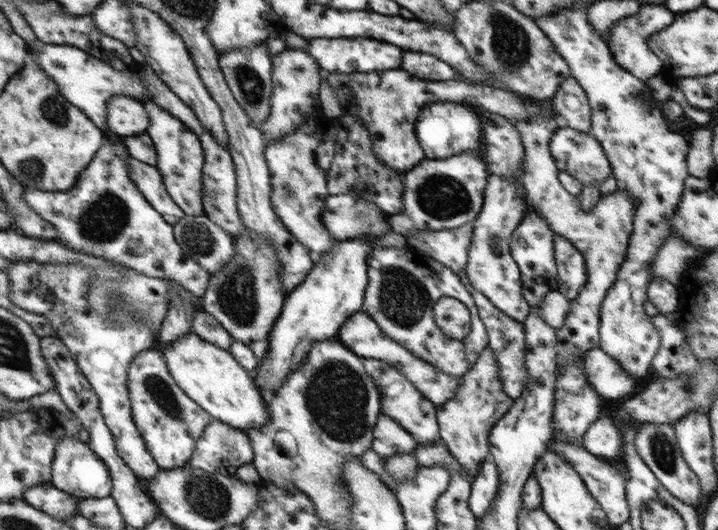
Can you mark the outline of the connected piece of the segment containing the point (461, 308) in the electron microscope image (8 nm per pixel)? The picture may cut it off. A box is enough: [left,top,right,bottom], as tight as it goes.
[434,297,471,340]

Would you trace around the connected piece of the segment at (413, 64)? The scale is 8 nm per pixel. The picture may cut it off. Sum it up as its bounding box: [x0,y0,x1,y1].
[402,52,456,81]

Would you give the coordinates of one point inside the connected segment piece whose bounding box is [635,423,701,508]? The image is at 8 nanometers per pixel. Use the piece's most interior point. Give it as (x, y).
(658, 446)

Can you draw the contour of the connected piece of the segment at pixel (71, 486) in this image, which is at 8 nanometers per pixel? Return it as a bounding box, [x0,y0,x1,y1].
[52,435,115,499]

